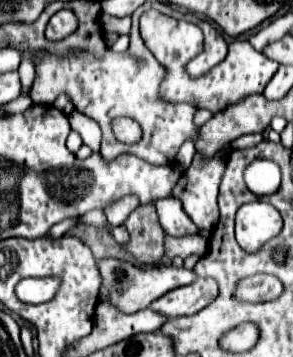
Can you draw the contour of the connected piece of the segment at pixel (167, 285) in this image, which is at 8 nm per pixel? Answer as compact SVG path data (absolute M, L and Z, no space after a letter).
M108 258L108 260L100 260L98 262L98 268L100 268L100 274L102 274L102 288L100 288L100 296L108 296L110 302L126 312L126 314L132 314L132 312L138 312L138 310L144 310L148 308L154 300L158 300L160 296L164 296L166 292L178 288L178 286L186 286L190 282L196 280L194 272L188 270L188 268L176 268L176 266L156 266L156 268L134 268L130 266L128 262L122 262L122 260L114 260L114 258Z

